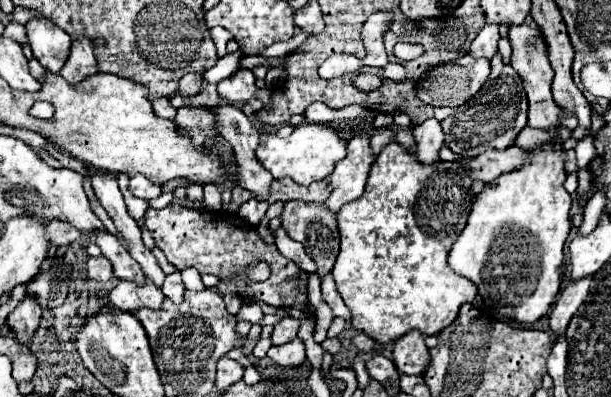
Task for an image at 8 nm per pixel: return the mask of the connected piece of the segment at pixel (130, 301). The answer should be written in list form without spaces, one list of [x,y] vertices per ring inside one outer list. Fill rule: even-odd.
[[[145,278],[145,284],[123,280],[105,296],[113,308],[123,312],[133,312],[137,308],[161,308],[163,300],[161,288],[157,288],[149,278]]]

